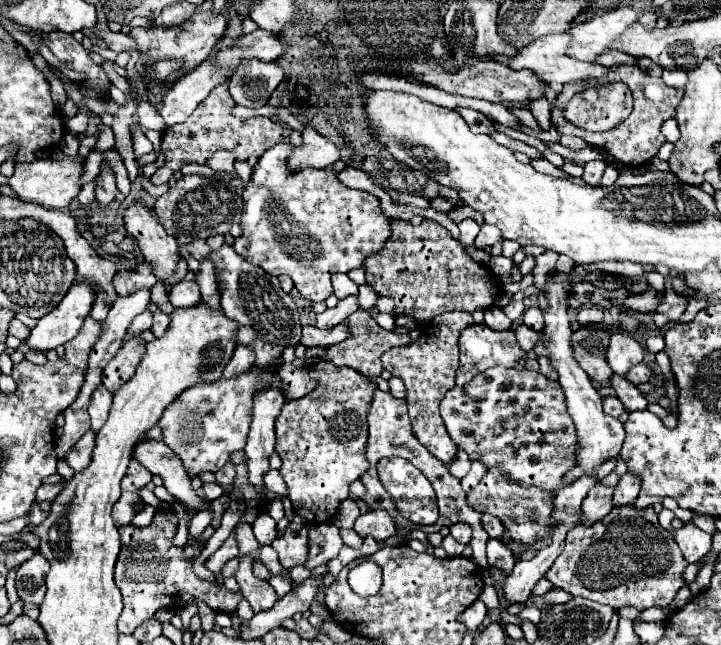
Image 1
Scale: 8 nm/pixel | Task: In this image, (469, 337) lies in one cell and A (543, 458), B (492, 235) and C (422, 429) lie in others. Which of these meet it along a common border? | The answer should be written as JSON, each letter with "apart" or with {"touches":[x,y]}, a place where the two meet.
{"A":{"touches":[488,368]},"B":"apart","C":{"touches":[458,352]}}

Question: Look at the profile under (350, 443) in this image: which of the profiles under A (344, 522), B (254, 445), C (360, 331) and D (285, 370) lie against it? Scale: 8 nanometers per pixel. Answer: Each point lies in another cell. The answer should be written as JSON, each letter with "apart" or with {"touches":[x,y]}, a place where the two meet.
{"A":{"touches":[338,508]},"B":{"touches":[274,425]},"C":{"touches":[346,366]},"D":{"touches":[309,391]}}

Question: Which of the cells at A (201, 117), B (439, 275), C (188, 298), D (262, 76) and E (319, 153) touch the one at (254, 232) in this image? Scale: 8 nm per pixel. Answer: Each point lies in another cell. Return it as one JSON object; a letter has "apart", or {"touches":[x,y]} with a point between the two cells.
{"A":{"touches":[271,146]},"B":{"touches":[383,245]},"C":"apart","D":"apart","E":{"touches":[305,167]}}

